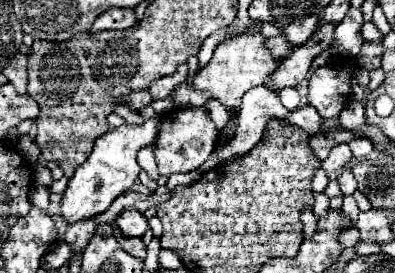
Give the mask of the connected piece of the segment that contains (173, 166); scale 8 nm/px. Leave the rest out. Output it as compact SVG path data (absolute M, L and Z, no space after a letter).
M173 108L163 116L161 132L153 146L159 174L171 176L175 172L197 170L209 158L217 140L219 140L219 130L205 116L205 108Z

